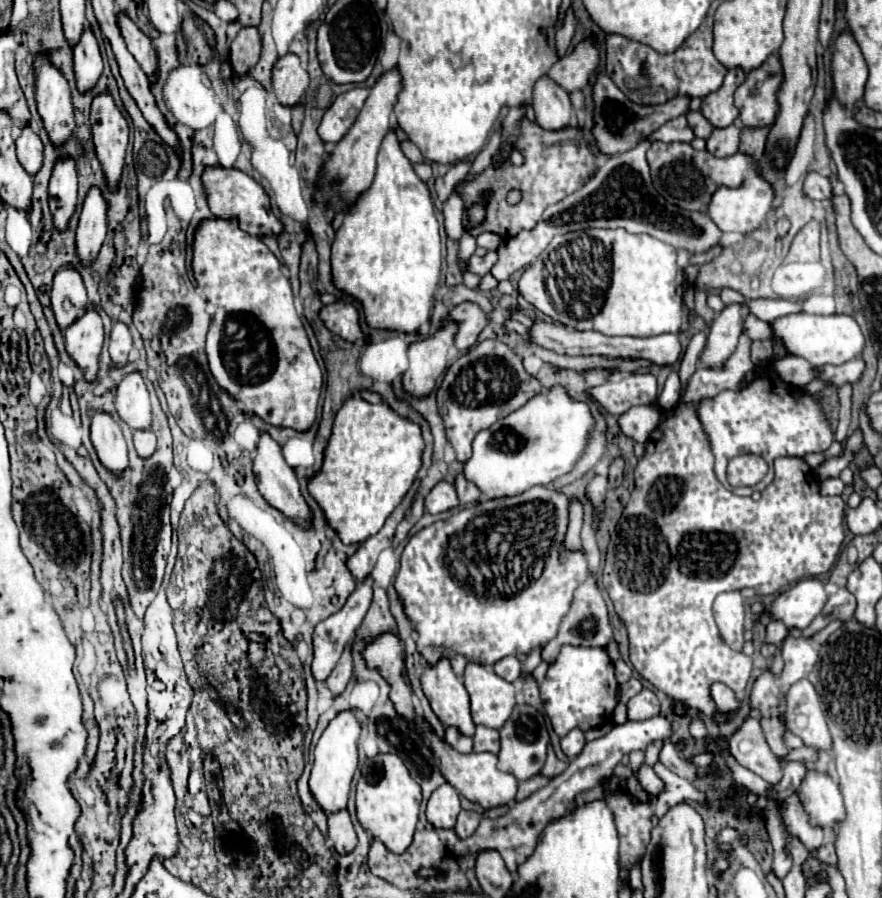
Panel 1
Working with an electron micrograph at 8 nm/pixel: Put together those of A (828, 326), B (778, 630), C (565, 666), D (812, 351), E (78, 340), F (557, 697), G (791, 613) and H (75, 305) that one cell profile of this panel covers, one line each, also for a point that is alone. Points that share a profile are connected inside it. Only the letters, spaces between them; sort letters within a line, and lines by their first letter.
A D
B
C F
E
G
H

